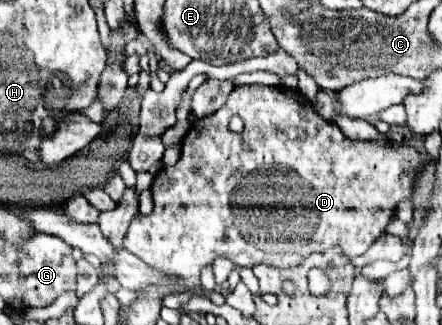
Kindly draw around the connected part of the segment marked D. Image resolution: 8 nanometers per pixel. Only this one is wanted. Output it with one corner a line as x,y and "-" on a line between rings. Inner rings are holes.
261,84
237,86
229,94
227,104
209,116
209,124
201,120
191,124
181,142
179,162
157,172
151,186
155,208
149,216
131,220
125,248
155,270
179,276
179,288
183,290
199,286
199,270
217,256
225,256
241,268
253,268
257,264
295,268
313,252
341,248
343,256
351,260
361,256
369,244
385,232
397,204
405,198
411,200
415,170
423,164
425,156
411,146
381,146
375,142
349,140
334,123
323,120
313,110
313,104
297,90
-
233,114
241,116
245,122
241,134
233,134
227,128
-
267,176
279,178
281,182
263,184
263,178
-
265,204
287,204
291,208
265,208

